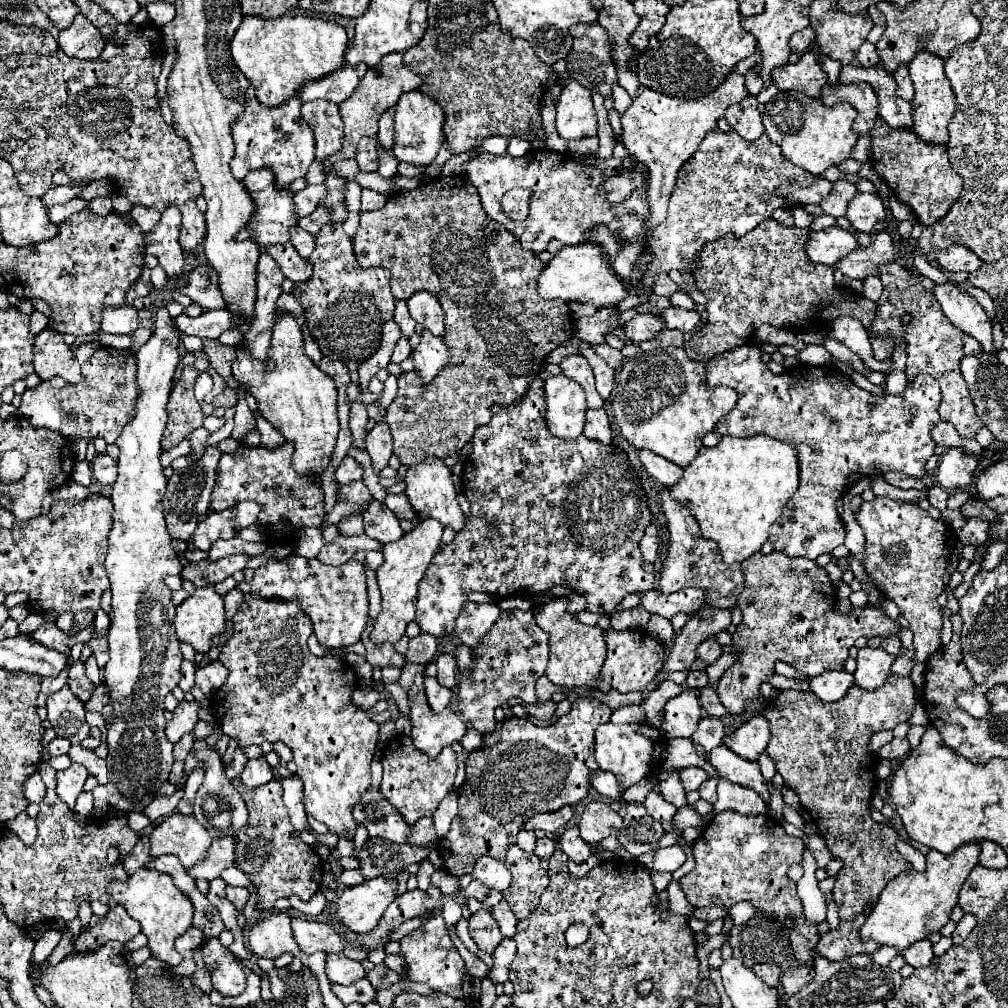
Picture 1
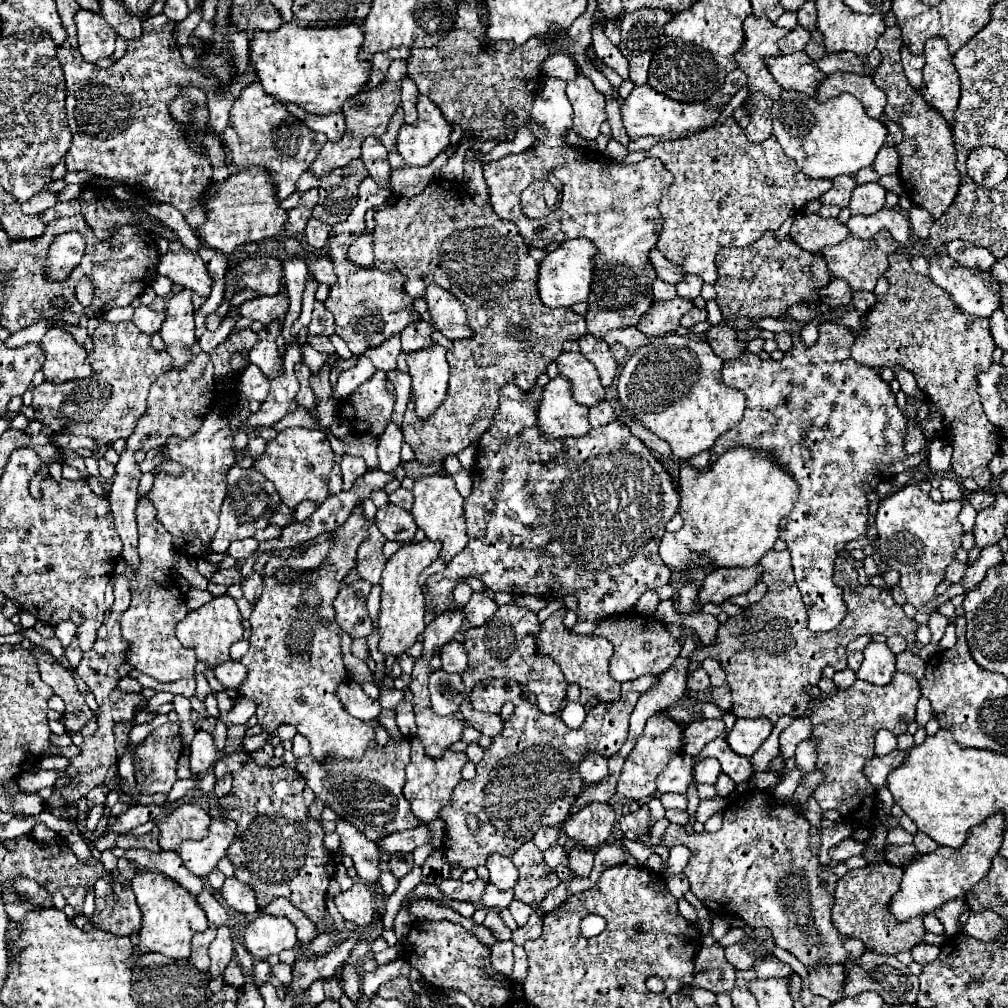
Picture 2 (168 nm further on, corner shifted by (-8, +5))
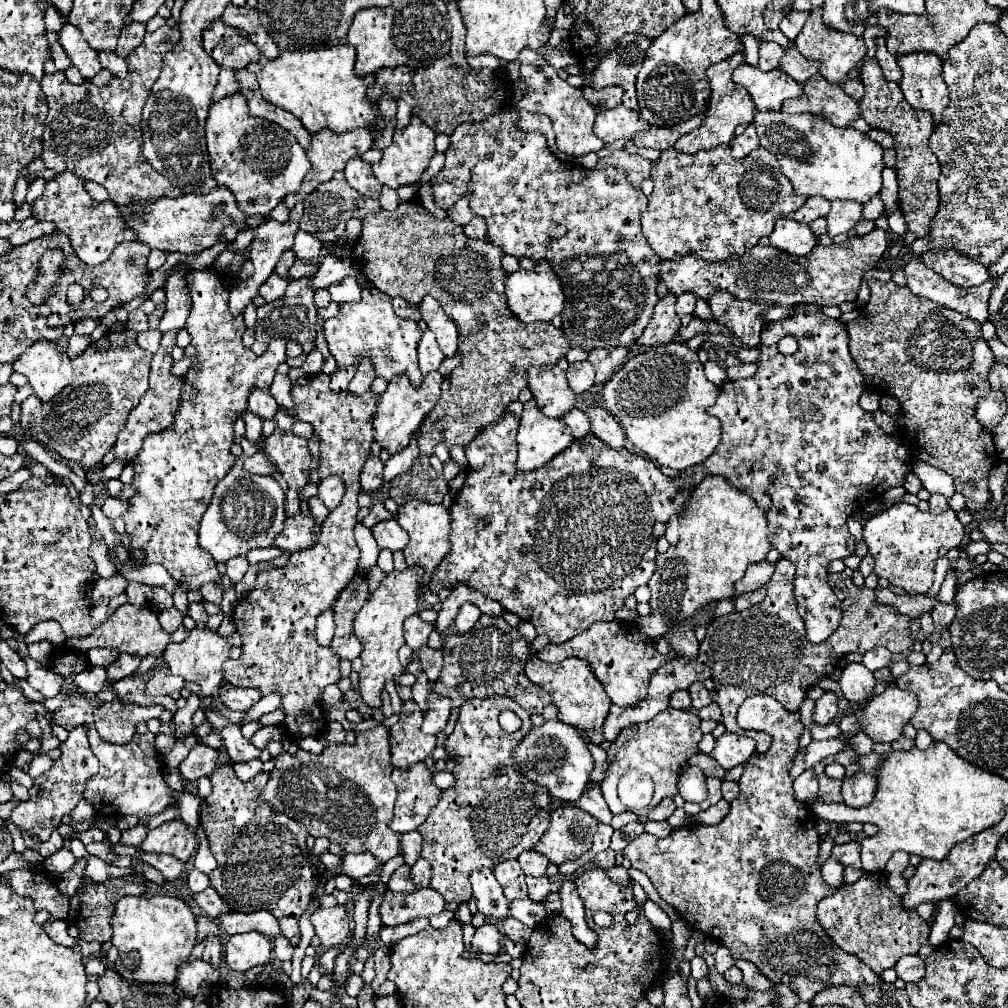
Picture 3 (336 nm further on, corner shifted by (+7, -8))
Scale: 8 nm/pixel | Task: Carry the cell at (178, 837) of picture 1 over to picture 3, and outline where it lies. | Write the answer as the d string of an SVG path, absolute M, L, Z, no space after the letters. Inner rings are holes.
M167 821L147 833L141 849L147 853L169 853L177 859L191 859L197 849L197 839L183 821Z

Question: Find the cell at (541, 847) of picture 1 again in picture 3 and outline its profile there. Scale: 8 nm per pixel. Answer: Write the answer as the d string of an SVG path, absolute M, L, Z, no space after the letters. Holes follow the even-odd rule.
M547 875L527 877L527 887L529 887L529 899L531 901L543 901L551 893L551 883L549 883Z

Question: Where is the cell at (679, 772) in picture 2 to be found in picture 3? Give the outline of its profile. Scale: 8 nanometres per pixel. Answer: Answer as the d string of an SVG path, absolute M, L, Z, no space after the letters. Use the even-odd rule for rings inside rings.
M665 797L655 809L651 809L651 811L647 813L647 819L649 819L649 821L663 821L665 817L669 817L669 813L673 813L673 809L675 809L673 799L671 799L671 797Z

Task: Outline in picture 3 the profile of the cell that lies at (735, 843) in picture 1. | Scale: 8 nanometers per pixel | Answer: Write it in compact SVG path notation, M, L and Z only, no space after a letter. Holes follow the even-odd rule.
M757 695L757 697L747 697L747 699L743 701L743 705L739 707L739 713L737 713L737 721L739 721L741 729L767 731L767 733L773 737L773 743L771 743L771 747L769 747L769 751L767 751L765 755L753 755L751 761L747 763L745 773L743 773L741 779L739 779L739 789L741 789L741 791L739 791L737 799L731 801L731 809L729 809L729 813L725 815L725 819L723 819L721 823L717 823L717 825L687 825L687 827L679 827L679 829L673 829L673 831L669 833L669 837L663 837L663 839L657 839L657 837L649 835L649 833L641 833L641 837L633 839L633 841L627 845L627 849L623 851L623 857L629 859L635 869L643 871L643 873L651 879L651 883L653 883L655 889L659 891L659 897L661 897L663 901L667 901L669 905L673 905L673 907L679 911L679 915L681 915L693 929L699 929L699 931L703 931L709 939L713 939L713 941L717 941L717 943L729 947L729 951L733 953L735 959L747 959L747 961L755 963L755 965L759 967L759 971L761 971L769 981L779 983L779 985L789 985L789 987L797 993L797 997L799 997L801 1001L807 1001L807 1003L809 1003L821 989L825 989L825 987L829 987L829 985L861 987L861 985L865 985L865 983L873 985L871 981L881 981L879 975L873 973L869 967L865 967L855 955L841 951L841 949L825 935L825 931L823 931L823 927L819 925L817 915L815 915L817 903L819 903L823 897L833 895L833 893L835 893L835 887L827 885L827 883L823 881L823 877L821 877L821 871L819 871L819 865L817 865L819 835L817 835L817 831L815 831L815 827L813 827L813 823L811 823L811 817L809 817L809 831L805 829L807 815L813 815L813 813L811 813L811 809L807 811L807 805L805 805L805 803L799 803L799 801L793 799L793 779L789 779L789 771L785 769L787 759L797 751L799 735L803 733L803 725L801 725L801 721L799 721L799 715L787 713L787 711L781 707L781 703L775 701L773 697Z

